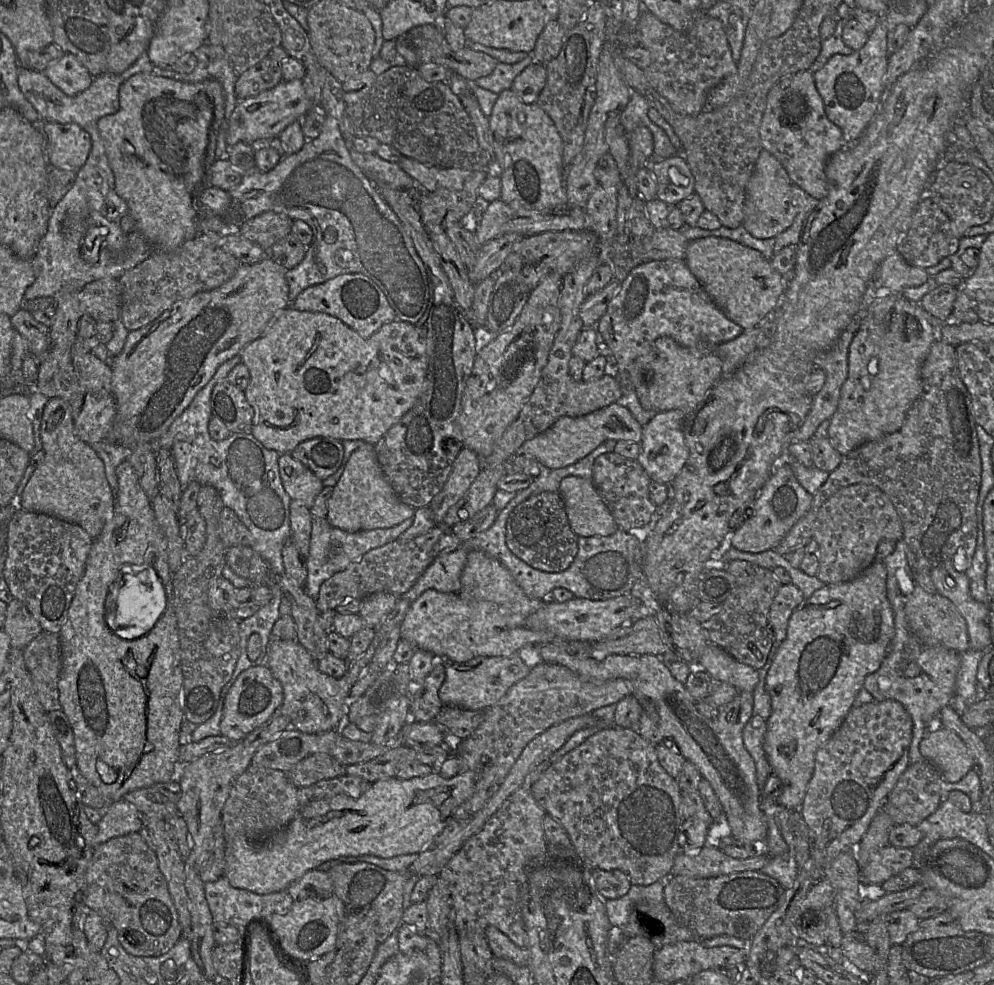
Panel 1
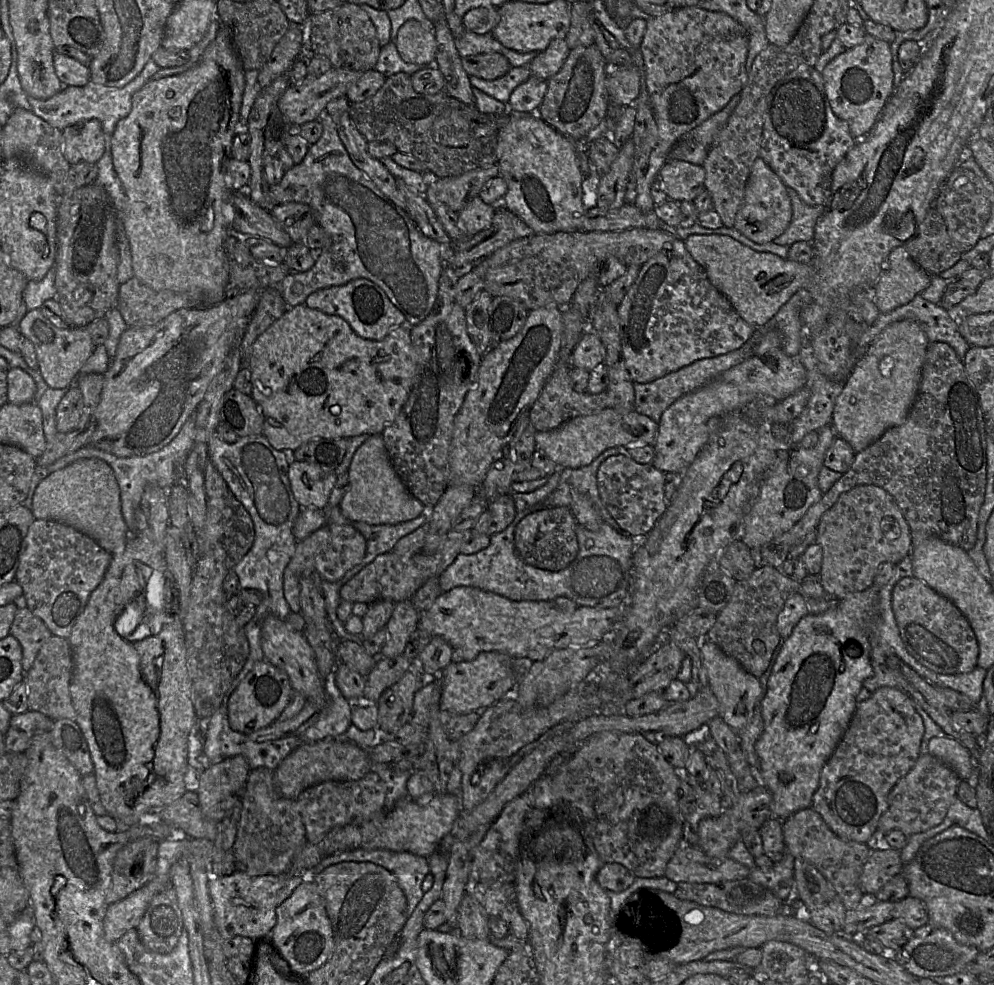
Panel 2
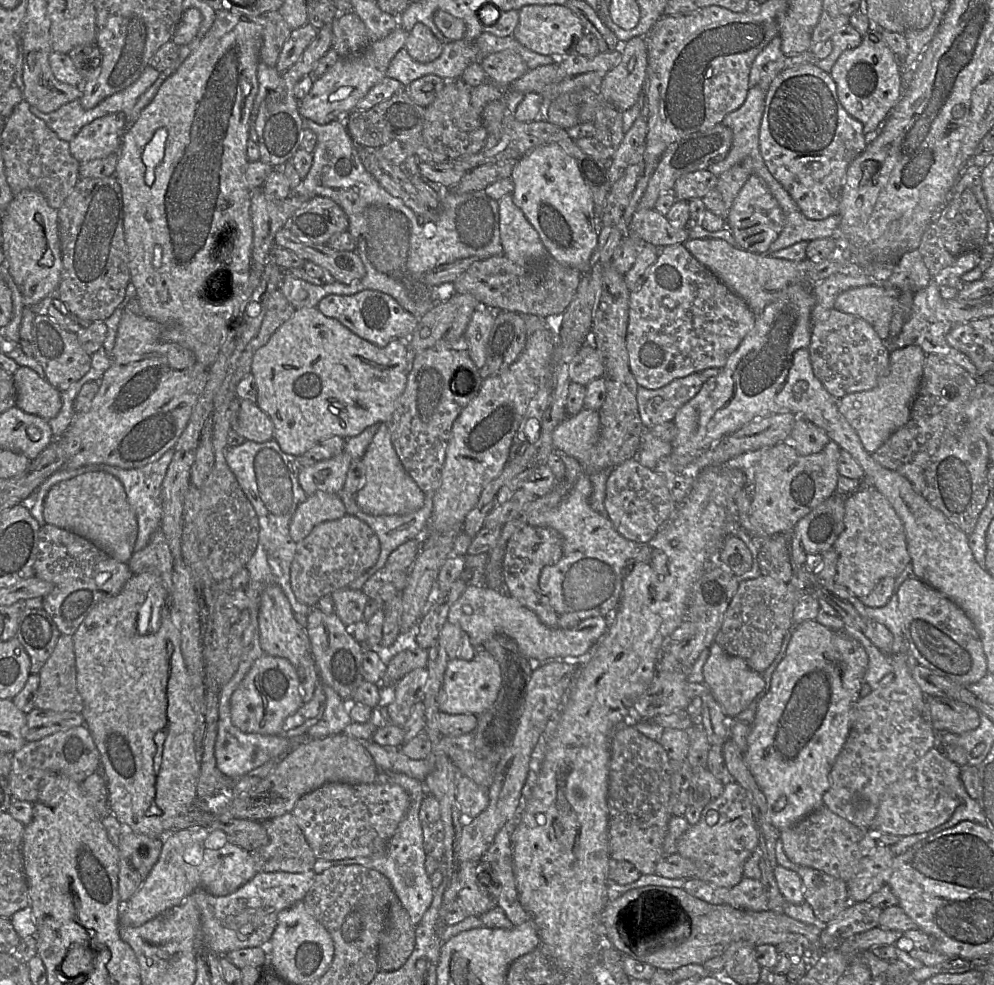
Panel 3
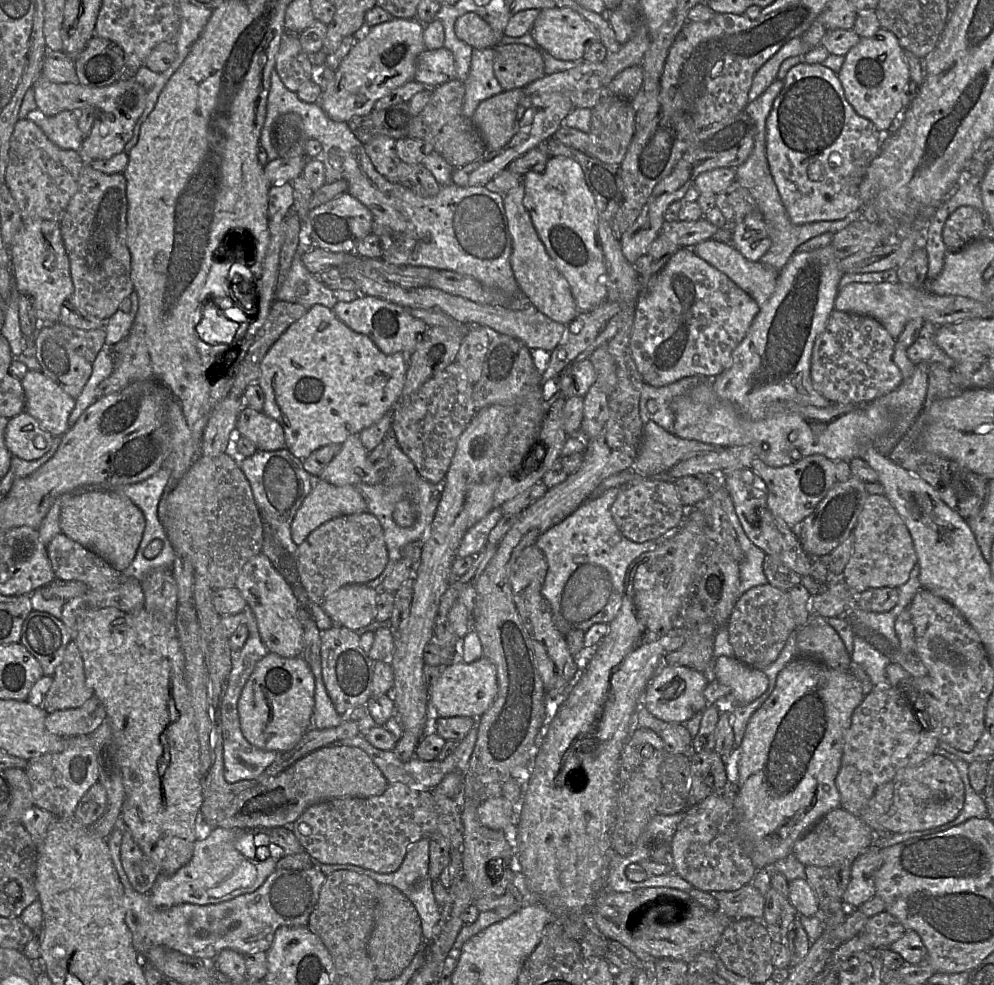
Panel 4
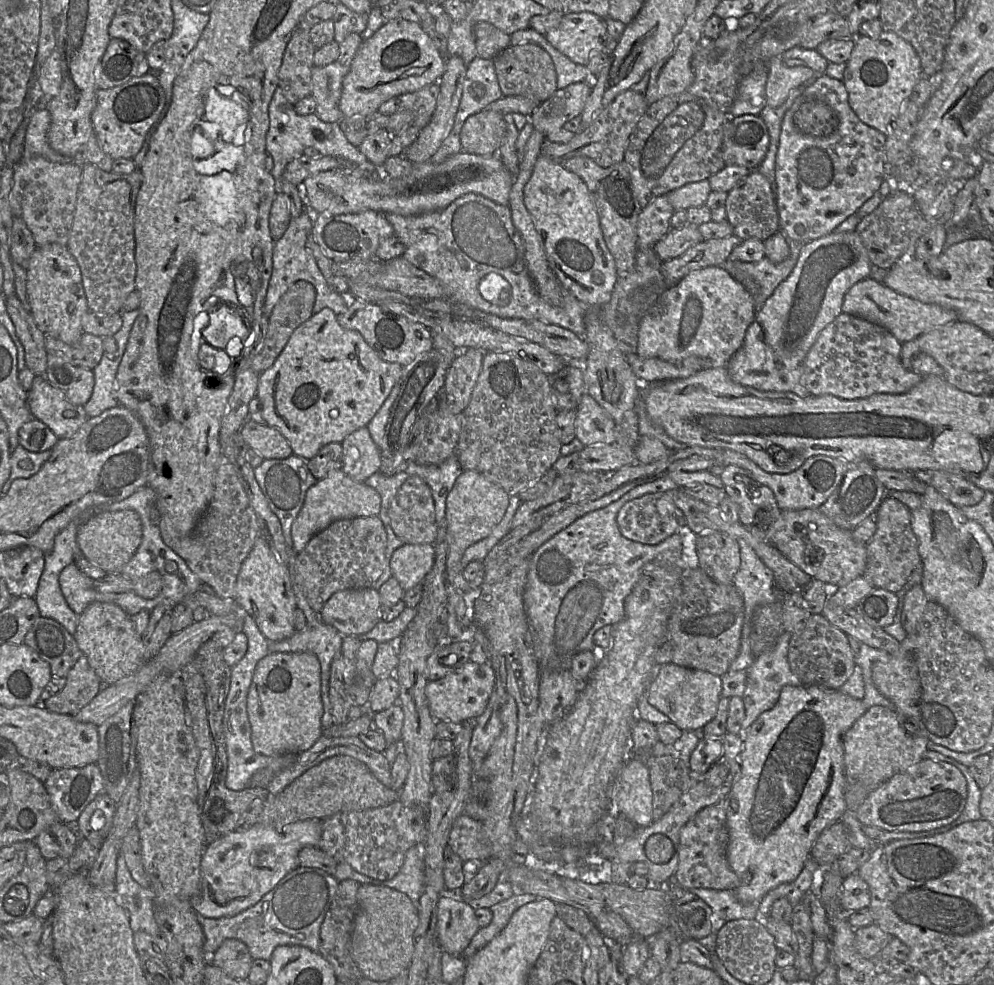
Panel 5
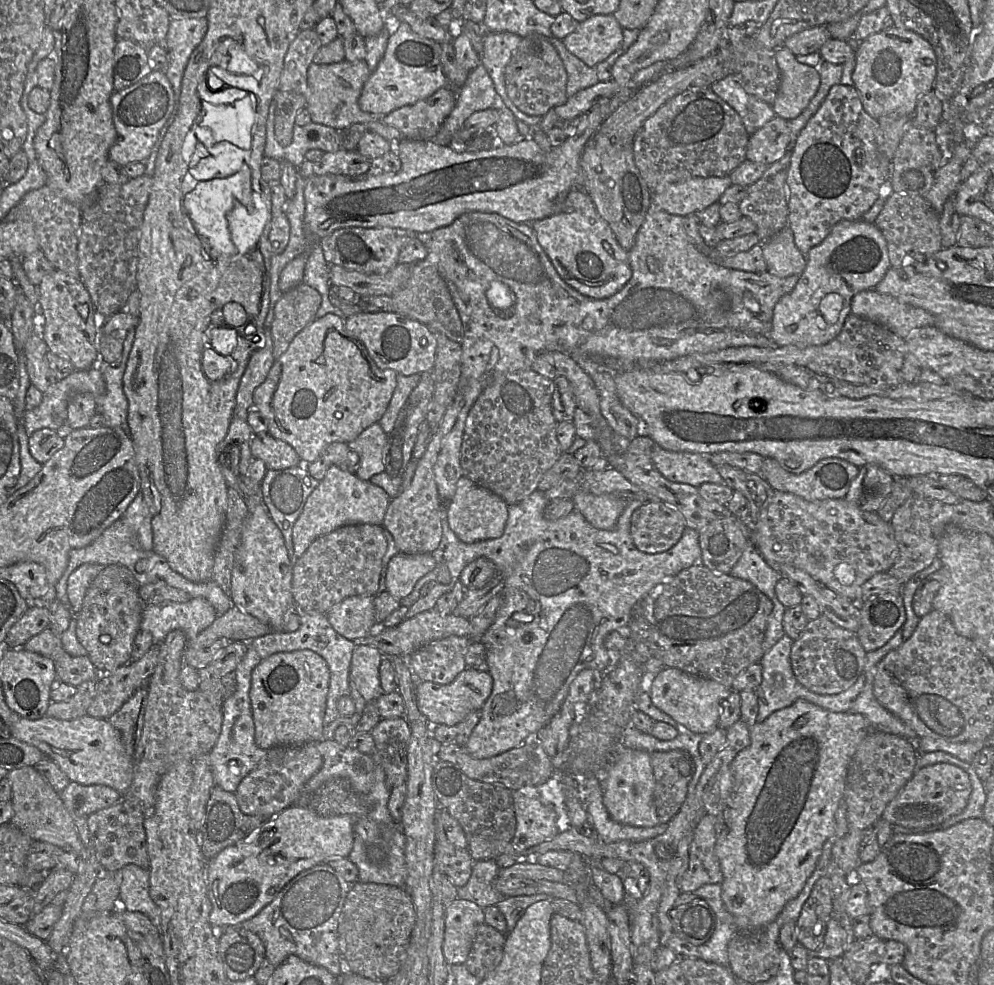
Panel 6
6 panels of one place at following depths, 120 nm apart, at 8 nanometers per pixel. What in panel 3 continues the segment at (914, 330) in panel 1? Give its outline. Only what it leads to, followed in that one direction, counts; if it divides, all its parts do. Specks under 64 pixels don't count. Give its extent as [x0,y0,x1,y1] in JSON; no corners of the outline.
[838,345,927,452]

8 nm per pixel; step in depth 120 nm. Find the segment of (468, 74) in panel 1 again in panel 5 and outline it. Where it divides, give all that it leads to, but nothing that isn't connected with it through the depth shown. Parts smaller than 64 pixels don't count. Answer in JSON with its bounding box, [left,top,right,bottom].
[493,44,558,104]

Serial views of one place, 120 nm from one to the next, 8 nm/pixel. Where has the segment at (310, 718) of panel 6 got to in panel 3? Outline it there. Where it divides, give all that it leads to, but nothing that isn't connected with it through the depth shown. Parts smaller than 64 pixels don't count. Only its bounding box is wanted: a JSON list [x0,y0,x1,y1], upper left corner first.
[230,654,303,735]

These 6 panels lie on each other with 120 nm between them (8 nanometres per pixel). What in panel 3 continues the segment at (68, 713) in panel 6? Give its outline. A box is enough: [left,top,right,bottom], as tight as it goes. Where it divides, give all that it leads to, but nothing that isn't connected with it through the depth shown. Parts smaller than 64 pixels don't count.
[35,634,83,713]

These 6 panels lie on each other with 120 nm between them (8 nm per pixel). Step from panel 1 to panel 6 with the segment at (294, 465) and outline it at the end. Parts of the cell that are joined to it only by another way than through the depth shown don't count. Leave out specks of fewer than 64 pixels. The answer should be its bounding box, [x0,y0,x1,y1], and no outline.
[348,422,387,481]

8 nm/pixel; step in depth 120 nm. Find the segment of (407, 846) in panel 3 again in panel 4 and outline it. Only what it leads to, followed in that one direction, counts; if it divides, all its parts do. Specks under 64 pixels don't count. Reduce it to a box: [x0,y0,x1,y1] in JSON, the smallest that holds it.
[320,838,440,941]

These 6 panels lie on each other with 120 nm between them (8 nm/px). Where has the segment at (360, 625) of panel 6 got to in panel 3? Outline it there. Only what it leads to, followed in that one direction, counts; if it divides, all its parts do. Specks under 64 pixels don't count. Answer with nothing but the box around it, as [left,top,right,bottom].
[331,587,369,627]

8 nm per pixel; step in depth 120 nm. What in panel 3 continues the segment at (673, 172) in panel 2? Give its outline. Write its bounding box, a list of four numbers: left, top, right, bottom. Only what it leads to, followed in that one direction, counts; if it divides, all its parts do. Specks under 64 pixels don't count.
[672,170,718,200]

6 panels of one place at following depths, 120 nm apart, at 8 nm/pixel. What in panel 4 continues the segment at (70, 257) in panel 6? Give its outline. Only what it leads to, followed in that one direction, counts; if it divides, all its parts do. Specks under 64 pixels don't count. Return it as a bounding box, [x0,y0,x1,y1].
[5,118,88,222]

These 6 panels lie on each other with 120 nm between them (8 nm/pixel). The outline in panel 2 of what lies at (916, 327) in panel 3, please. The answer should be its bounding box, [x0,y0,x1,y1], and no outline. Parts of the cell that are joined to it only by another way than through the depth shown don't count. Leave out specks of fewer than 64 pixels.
[854,294,971,359]

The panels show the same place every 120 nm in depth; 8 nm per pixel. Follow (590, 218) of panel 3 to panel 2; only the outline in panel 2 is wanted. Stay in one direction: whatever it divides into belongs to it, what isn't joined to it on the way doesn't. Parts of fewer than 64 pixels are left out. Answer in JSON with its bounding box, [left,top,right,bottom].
[497,112,588,234]

